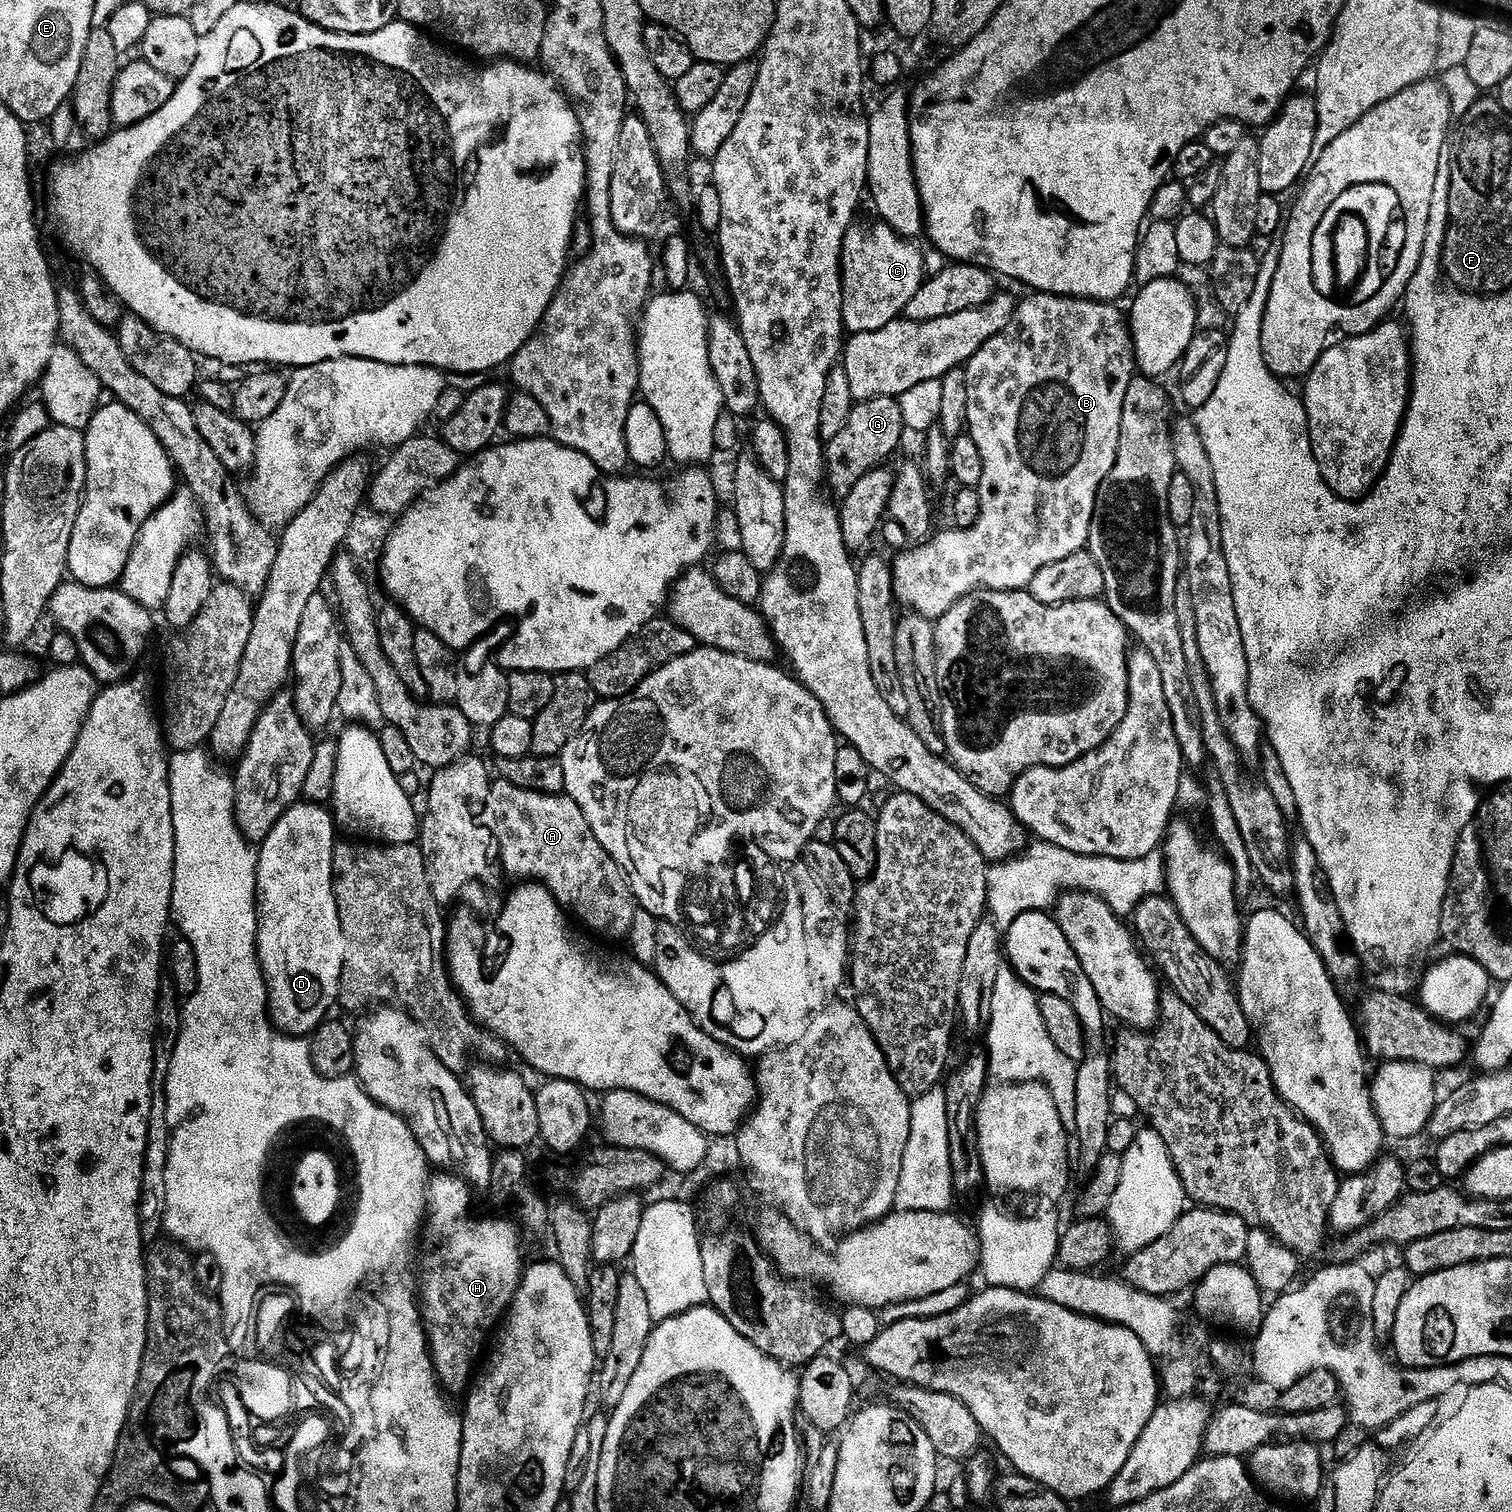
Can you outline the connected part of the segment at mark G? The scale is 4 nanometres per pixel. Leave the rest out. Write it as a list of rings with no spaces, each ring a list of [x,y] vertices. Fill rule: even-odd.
[[[883,396],[855,403],[845,429],[825,445],[827,487],[832,488],[837,497],[847,496],[860,478],[887,461],[885,459],[899,446],[903,434],[906,434],[906,427],[895,397]]]

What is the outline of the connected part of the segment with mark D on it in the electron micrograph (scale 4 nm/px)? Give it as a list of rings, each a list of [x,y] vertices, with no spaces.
[[[297,802],[293,808],[286,810],[282,818],[270,830],[270,834],[259,845],[258,851],[260,861],[258,862],[258,882],[256,890],[258,893],[258,919],[256,922],[256,952],[260,955],[260,969],[264,972],[264,981],[268,983],[268,1010],[273,1023],[285,1036],[299,1036],[301,1038],[311,1037],[316,1028],[329,1019],[328,1012],[333,1007],[337,1007],[340,999],[340,983],[342,982],[342,970],[346,962],[346,938],[342,930],[342,922],[338,914],[336,905],[336,895],[332,889],[332,859],[334,850],[338,843],[338,825],[334,819],[333,813],[323,804],[309,804],[307,802]]]

